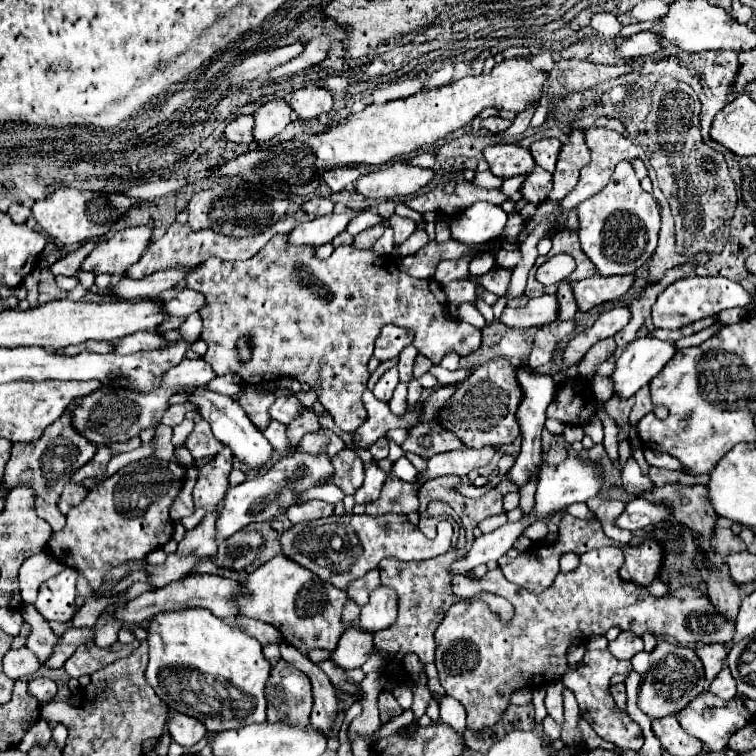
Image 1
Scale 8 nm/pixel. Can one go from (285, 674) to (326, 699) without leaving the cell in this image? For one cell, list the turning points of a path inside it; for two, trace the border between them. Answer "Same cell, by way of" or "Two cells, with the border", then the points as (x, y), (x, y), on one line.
Two cells, with the border (282, 658), (287, 663), (293, 665), (293, 667), (296, 667), (299, 671), (302, 671), (310, 679), (314, 699), (313, 710), (310, 716), (310, 728)

